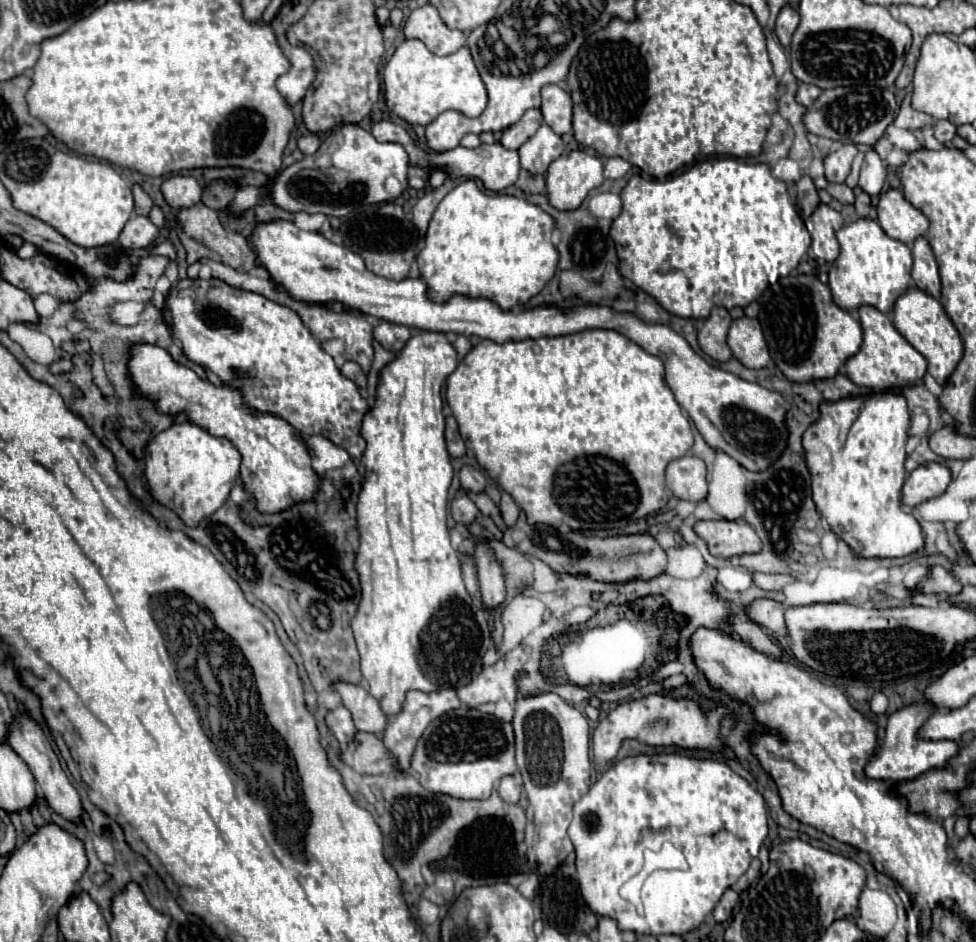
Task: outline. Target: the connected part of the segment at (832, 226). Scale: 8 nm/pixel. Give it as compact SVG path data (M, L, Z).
M820 203L814 213L810 215L818 235L820 235L820 241L822 241L822 247L824 247L824 253L826 253L826 261L834 261L838 257L838 241L836 241L836 231L844 225L842 221L842 215L838 211L834 211L830 205L824 205Z

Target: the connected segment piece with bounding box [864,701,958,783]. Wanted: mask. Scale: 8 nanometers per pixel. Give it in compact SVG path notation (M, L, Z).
M920 701L890 715L888 725L886 725L886 737L864 767L866 777L876 779L876 781L892 781L892 783L910 781L918 777L920 773L930 771L932 767L942 767L952 755L956 755L958 745L954 741L926 741L926 739L916 737L916 731L922 727L922 723L930 715L930 709L932 709L930 703Z

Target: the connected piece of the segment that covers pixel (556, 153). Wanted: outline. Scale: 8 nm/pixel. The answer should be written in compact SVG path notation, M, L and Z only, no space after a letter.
M546 123L518 149L522 169L530 173L546 173L548 165L566 151L566 143Z

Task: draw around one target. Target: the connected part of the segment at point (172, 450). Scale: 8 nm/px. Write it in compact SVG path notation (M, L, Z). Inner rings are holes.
M180 421L154 435L146 447L146 469L154 499L176 511L188 527L222 507L240 475L242 455L224 437L214 437L192 421Z

